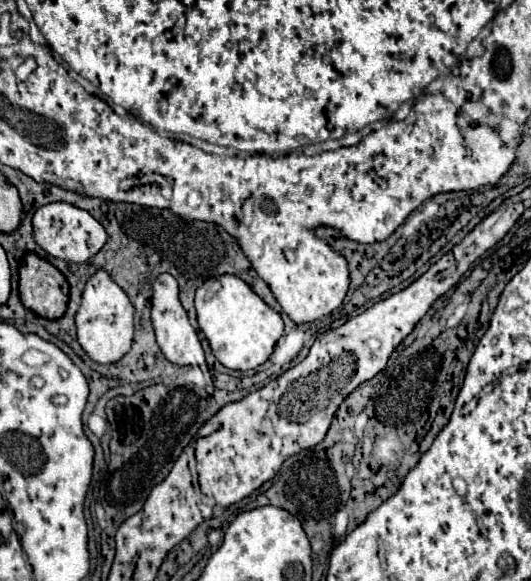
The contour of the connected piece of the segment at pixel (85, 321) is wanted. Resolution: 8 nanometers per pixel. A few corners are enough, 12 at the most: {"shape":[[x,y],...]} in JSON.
{"shape":[[99,269],[75,313],[95,363],[117,363],[133,341],[135,309]]}

